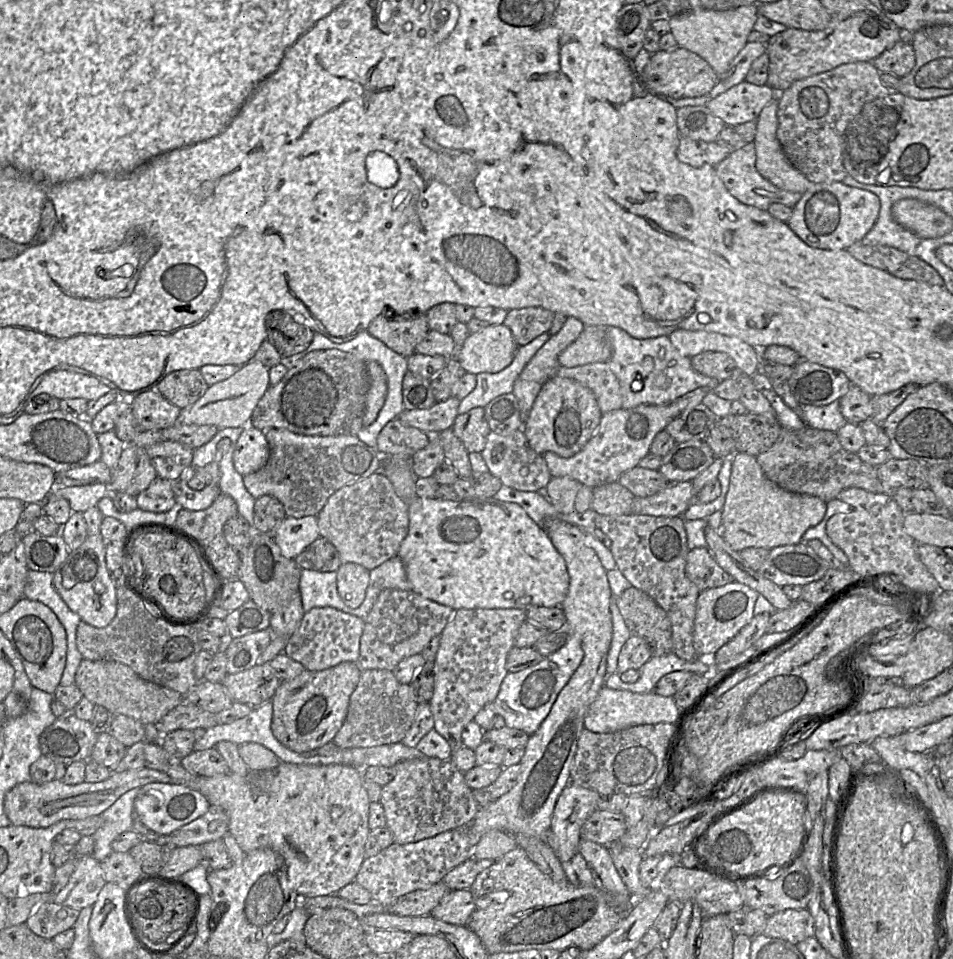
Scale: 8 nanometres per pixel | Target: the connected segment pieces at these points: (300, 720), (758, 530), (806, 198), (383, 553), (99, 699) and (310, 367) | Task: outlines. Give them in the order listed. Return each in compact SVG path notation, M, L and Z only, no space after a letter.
M341 662L322 671L305 670L293 679L283 680L271 699L271 730L275 738L298 753L311 751L332 741L345 721L350 696L357 687L361 672L358 663Z
M738 453L733 461L730 484L722 509L721 535L735 551L757 547L773 549L801 542L804 533L825 516L826 502L816 496L787 491L769 480L756 457Z
M842 182L811 184L793 208L787 222L793 232L807 245L824 250L843 250L861 241L875 225L881 202L867 190Z
M381 470L334 492L317 519L319 537L329 540L336 547L341 562L359 564L368 570L396 557L409 530L408 502L396 494Z
M83 659L75 674L75 685L95 706L103 706L113 715L129 716L144 725L156 723L185 701L179 692L149 682L128 665L115 661Z
M338 349L314 350L289 368L277 384L268 387L248 425L263 432L284 428L309 436L357 435L363 427L369 387L364 361Z

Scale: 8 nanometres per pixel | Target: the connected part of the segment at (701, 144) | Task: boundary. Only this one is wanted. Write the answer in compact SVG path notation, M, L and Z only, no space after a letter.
M681 137L679 147L677 150L678 159L692 167L701 167L709 164L716 167L721 161L723 161L730 152L735 150L729 150L723 146L720 146L715 142L696 141L691 138Z

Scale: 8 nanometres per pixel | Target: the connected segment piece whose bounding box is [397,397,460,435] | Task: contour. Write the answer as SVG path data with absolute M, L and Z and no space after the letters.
M449 397L446 400L435 402L429 408L403 410L397 418L409 426L436 435L452 427L458 415L459 403L458 398Z

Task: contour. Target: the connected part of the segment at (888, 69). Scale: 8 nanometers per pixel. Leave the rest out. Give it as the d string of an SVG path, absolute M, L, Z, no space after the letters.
M898 41L872 60L872 63L881 73L903 77L915 66L915 52L912 43Z

